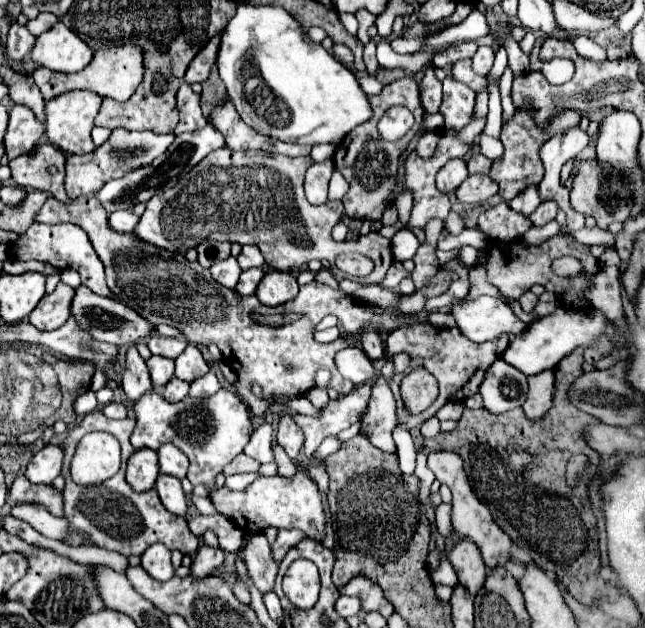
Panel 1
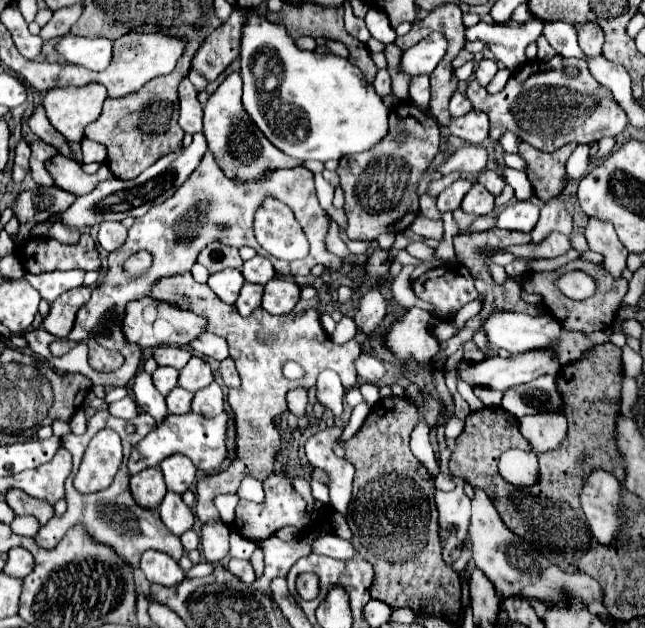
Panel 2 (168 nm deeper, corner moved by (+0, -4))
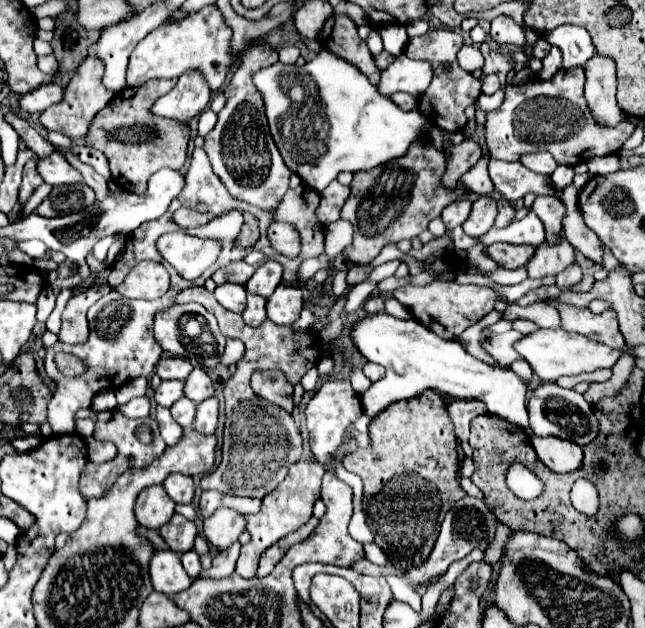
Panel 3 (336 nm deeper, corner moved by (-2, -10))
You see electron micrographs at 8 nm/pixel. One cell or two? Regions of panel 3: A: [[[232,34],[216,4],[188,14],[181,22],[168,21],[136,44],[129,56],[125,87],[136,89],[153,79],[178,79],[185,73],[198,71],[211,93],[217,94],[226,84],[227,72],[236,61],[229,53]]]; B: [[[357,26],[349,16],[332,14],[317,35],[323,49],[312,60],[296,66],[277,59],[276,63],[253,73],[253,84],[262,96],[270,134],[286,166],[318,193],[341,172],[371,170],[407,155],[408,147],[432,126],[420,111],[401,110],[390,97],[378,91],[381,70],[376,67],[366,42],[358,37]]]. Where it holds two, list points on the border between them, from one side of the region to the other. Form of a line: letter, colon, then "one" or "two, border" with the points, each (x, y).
A: one
B: two, border (323, 49), (328, 49), (353, 64), (377, 87)

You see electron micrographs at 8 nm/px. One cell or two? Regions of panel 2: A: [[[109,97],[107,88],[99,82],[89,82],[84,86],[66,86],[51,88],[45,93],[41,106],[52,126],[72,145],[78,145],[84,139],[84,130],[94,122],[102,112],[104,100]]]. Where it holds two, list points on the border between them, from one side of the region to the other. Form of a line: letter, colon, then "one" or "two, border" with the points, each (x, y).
A: one

